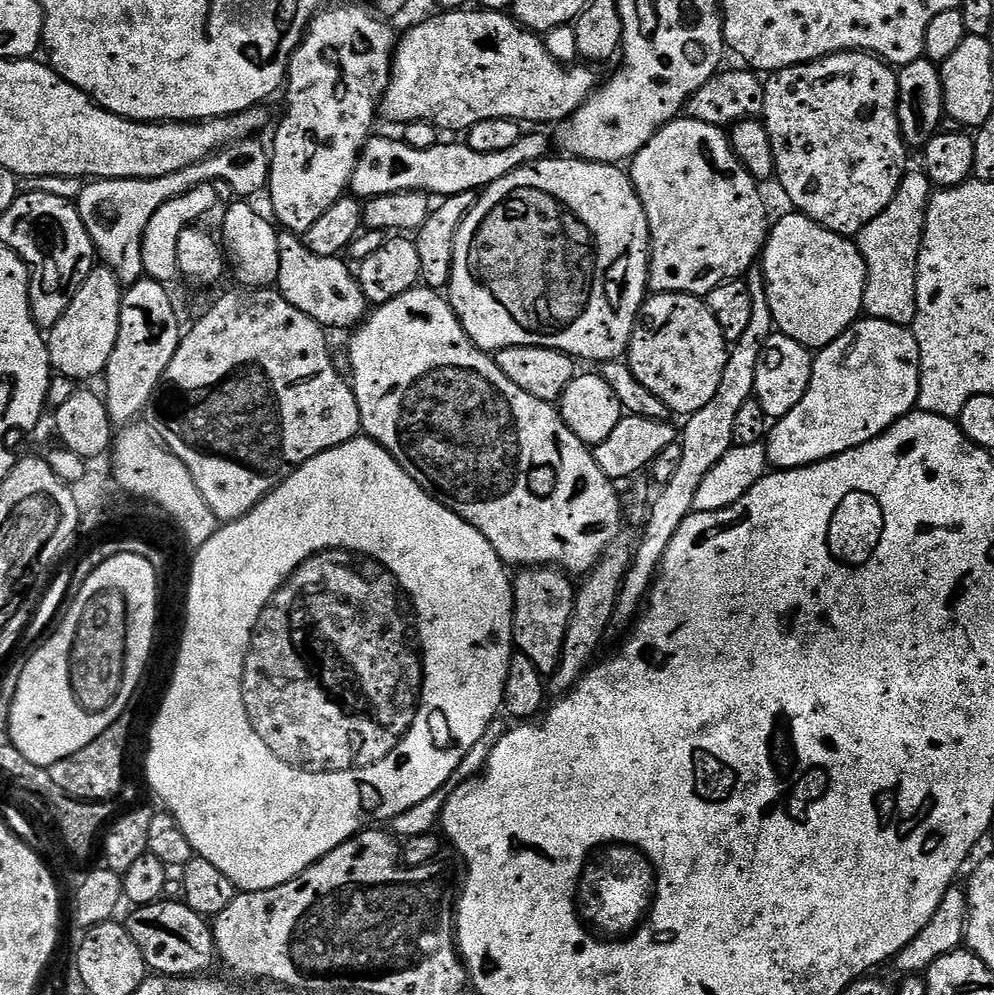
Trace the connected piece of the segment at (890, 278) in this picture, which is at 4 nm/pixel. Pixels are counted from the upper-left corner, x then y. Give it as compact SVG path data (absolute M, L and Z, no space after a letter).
M923 171L905 172L890 206L859 234L858 247L868 268L863 311L873 320L910 326L916 317L916 267L934 185Z

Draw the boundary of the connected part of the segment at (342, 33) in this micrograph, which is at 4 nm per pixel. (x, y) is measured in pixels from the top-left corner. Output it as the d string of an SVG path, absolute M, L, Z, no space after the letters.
M336 4L333 8L331 6L325 7L316 13L316 17L304 34L304 39L296 47L296 52L288 62L286 77L288 109L285 110L284 117L281 118L280 125L276 128L276 137L273 138L272 144L270 143L270 167L268 169L266 196L272 199L273 213L271 212L271 215L274 217L275 223L281 229L293 234L308 232L310 226L314 226L314 222L318 222L318 218L322 218L322 214L326 214L326 210L330 210L330 206L334 206L334 202L338 202L349 191L352 175L356 172L356 164L360 161L360 153L364 151L365 144L373 135L372 123L376 120L376 112L378 116L378 102L383 101L384 92L388 89L388 82L392 79L394 49L398 44L398 32L395 32L386 21L379 20L379 18L384 18L377 15L375 11L372 12L367 12L360 4Z

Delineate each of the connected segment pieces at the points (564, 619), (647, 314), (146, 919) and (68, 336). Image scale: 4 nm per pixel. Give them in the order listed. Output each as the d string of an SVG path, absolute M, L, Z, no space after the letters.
M541 566L517 571L512 581L512 643L545 678L551 677L562 658L562 642L577 593L572 580L569 573L555 566Z
M658 292L645 299L640 319L628 343L626 363L628 369L662 402L666 402L669 413L681 412L687 418L693 412L702 410L714 394L718 394L718 382L722 382L722 370L726 370L730 345L722 334L718 322L714 322L714 314L708 309L701 297L688 296L684 292Z
M161 898L155 904L142 904L131 909L126 927L138 942L142 958L153 973L162 976L187 978L208 974L212 963L217 963L216 937L209 921L179 899Z
M97 266L92 273L82 282L78 294L66 306L66 314L58 318L58 322L47 333L48 353L53 369L66 379L83 382L92 380L103 373L104 367L110 362L110 354L114 354L114 342L118 342L118 330L120 329L120 303L124 297L122 285L118 277L107 266Z

